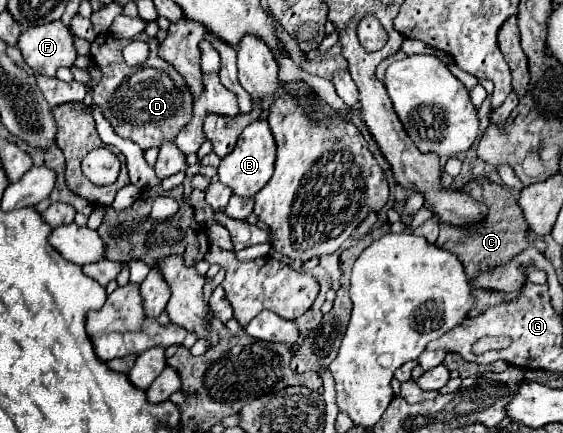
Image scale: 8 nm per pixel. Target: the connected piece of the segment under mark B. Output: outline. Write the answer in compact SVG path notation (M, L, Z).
M255 120L253 124L249 124L241 132L235 150L221 160L221 164L219 164L219 180L225 186L231 186L233 194L243 196L243 198L251 198L271 178L273 164L275 164L275 138L273 138L273 132L271 132L267 120Z

